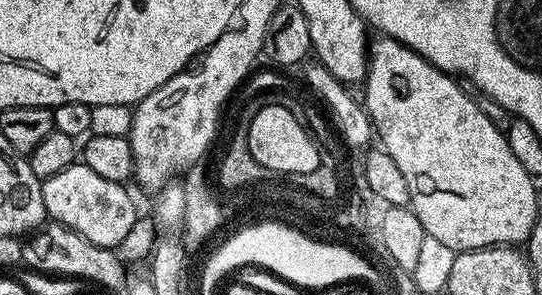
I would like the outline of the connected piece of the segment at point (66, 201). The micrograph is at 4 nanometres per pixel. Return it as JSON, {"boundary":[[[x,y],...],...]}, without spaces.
{"boundary":[[[83,162],[70,165],[62,174],[54,174],[54,178],[40,185],[44,211],[55,223],[64,224],[82,234],[82,238],[113,250],[119,247],[138,217],[136,204],[126,188],[123,183],[102,178]]]}

